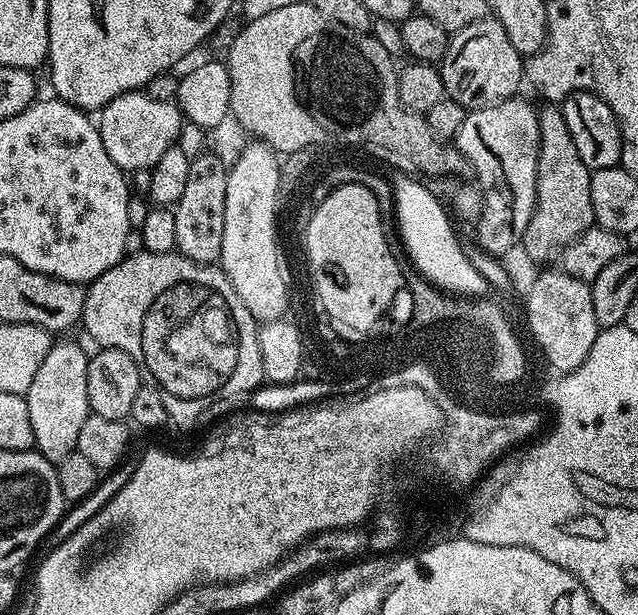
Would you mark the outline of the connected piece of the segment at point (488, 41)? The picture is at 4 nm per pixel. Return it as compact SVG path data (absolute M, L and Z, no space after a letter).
M489 16L450 35L438 71L443 78L444 95L457 100L457 104L470 112L516 97L520 93L519 85L522 87L525 82L525 58L509 44L505 28L501 28L494 16Z

